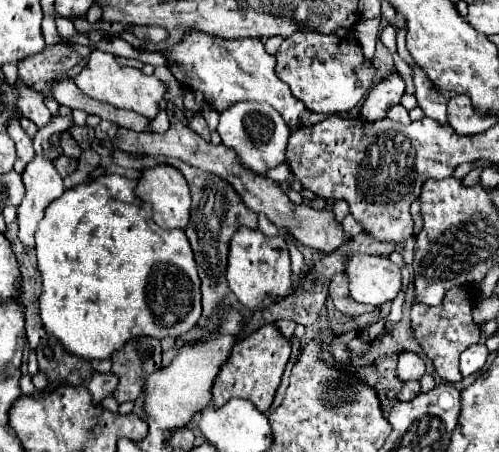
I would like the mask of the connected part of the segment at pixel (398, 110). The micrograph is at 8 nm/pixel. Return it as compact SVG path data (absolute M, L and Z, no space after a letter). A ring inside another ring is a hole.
M393 105L389 111L387 111L387 117L393 119L393 121L399 121L403 125L411 123L411 117L409 117L409 111L403 107L403 105Z

